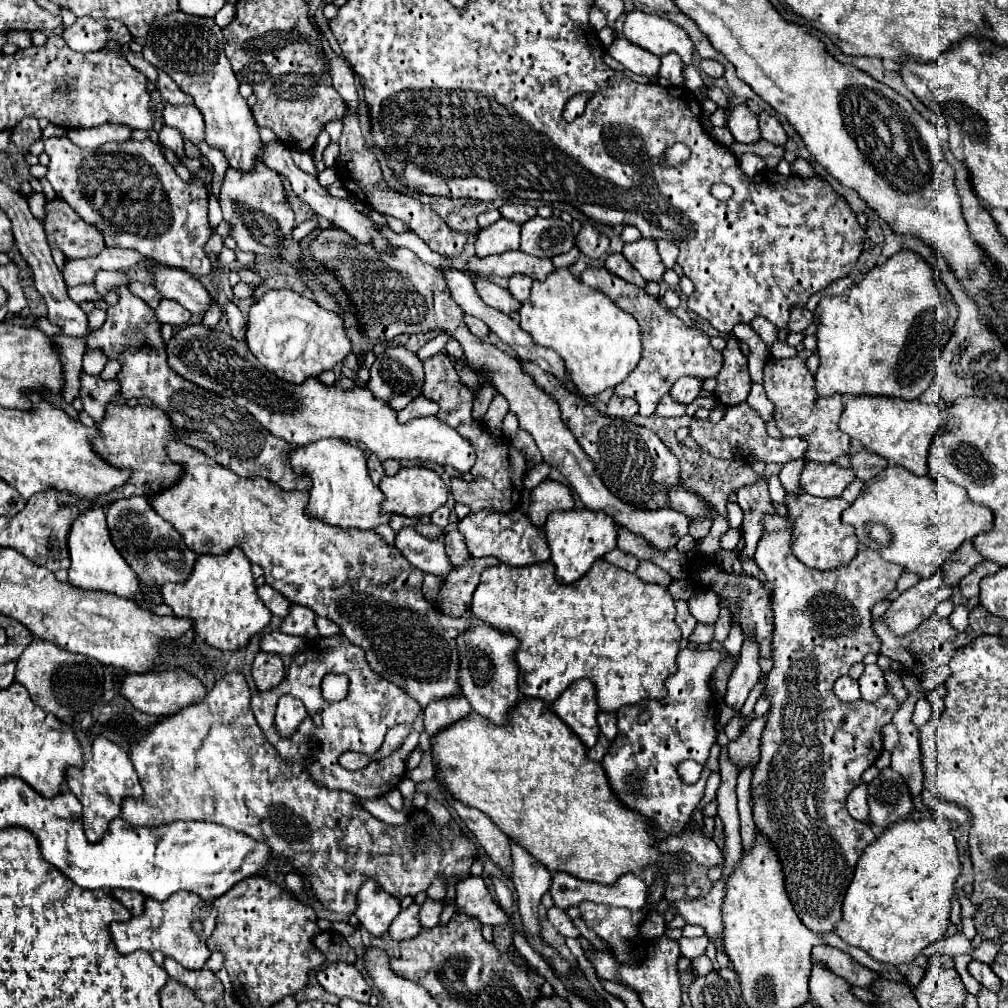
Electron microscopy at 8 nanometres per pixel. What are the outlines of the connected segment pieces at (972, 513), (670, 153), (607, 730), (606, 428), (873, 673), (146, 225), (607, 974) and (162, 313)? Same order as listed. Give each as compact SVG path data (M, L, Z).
M887 466L865 482L865 494L859 494L843 512L843 522L853 526L857 540L873 548L883 560L927 578L965 540L987 532L993 524L993 514L989 508L973 504L965 488L949 480L945 480L943 492L929 476L915 476L901 466Z
M673 144L661 160L665 166L679 166L689 160L689 146L685 148L685 144Z
M599 712L597 714L597 722L599 722L599 730L607 740L613 740L617 734L617 726L615 726L615 714L605 714Z
M521 362L527 372L531 372L537 378L537 384L545 388L561 408L561 418L567 424L567 428L577 438L579 446L587 452L587 456L593 460L595 470L601 472L603 484L623 502L639 508L639 510L659 510L667 508L667 492L669 488L683 486L681 482L681 466L675 460L675 456L667 450L667 446L645 426L637 426L629 420L621 418L609 418L603 416L593 406L585 404L579 396L573 396L571 390L567 390L555 376L545 374L537 364L533 362Z
M869 664L863 670L859 684L861 684L861 696L865 700L877 700L885 692L886 680L877 664Z
M63 136L45 140L45 152L51 158L45 178L61 200L77 210L87 224L101 230L107 246L137 250L161 264L183 268L197 278L211 272L203 250L213 234L207 222L209 196L203 186L211 182L211 176L205 168L199 178L185 184L151 140L109 142L97 150L83 150Z
M585 950L585 956L593 964L593 968L597 970L599 978L615 982L613 980L613 968L617 968L617 964L613 964L613 956L609 956L609 952L601 952L601 950L589 952L589 950Z
M161 300L155 312L157 312L157 320L163 320L163 324L173 324L173 326L181 326L191 318L191 314L173 300Z

